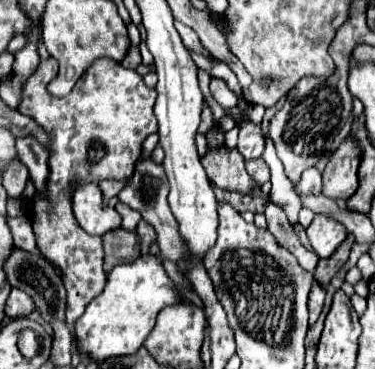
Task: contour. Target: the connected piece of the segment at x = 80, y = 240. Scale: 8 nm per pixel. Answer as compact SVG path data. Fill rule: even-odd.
M54 58L42 60L38 70L22 88L20 112L34 118L50 132L50 174L44 194L34 196L32 228L38 250L54 266L62 270L66 286L66 321L73 325L84 313L88 302L102 292L106 284L102 238L86 234L72 210L72 186L80 182L128 180L134 172L134 162L142 152L142 142L148 134L158 132L154 120L156 92L142 82L136 70L122 68L110 58L98 58L76 82L64 98L52 96L46 86L58 74Z

